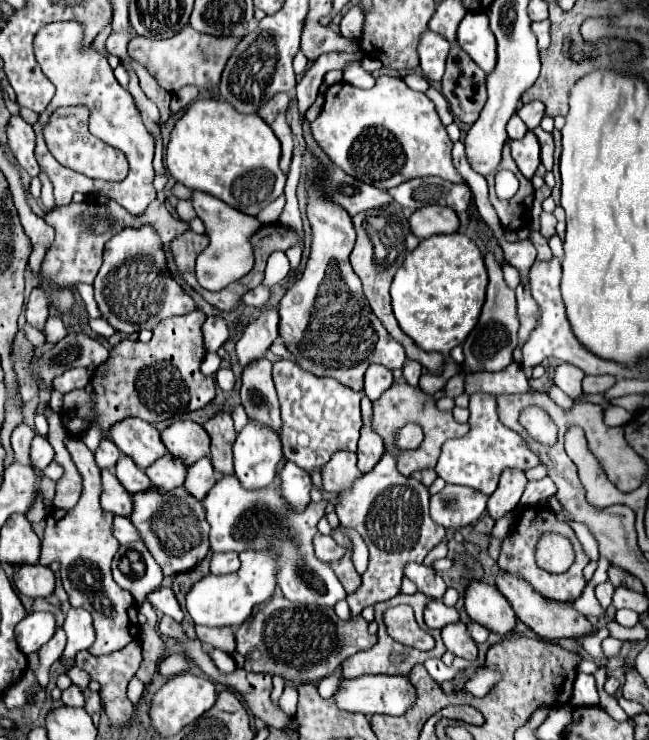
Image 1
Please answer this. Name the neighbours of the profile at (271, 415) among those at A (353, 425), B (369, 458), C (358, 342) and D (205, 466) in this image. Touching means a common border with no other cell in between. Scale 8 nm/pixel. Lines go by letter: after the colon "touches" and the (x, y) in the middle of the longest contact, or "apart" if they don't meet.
A: touches (277, 399)
B: apart
C: apart
D: apart

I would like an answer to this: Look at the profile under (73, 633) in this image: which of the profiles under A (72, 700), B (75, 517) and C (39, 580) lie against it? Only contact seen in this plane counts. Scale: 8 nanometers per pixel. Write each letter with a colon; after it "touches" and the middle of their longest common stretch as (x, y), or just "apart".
A: apart
B: touches (92, 622)
C: apart

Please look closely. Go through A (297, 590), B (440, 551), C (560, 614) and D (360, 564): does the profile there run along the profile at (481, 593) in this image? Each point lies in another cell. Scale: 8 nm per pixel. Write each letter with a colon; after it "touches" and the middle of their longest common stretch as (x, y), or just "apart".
A: apart
B: apart
C: touches (506, 599)
D: apart

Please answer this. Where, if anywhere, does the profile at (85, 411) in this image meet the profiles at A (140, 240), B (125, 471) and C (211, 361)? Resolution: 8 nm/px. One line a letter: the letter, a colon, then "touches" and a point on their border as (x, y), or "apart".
A: touches (173, 316)
B: apart
C: touches (200, 369)

